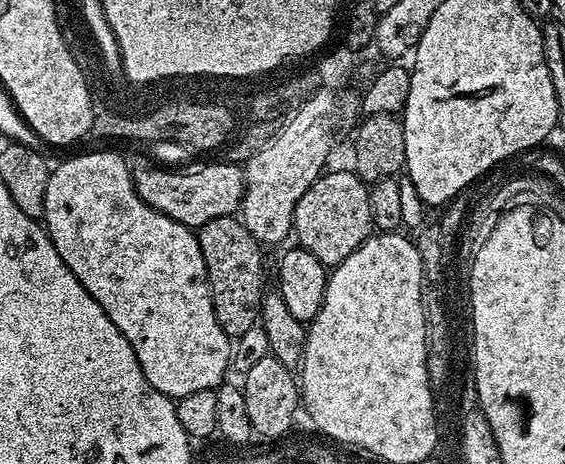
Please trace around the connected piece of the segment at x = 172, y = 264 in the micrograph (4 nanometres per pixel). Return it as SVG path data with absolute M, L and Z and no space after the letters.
M91 150L88 154L79 154L76 158L67 158L59 167L52 169L47 176L47 187L45 188L45 208L43 209L42 225L51 238L53 248L57 248L57 256L65 260L69 272L81 280L81 284L101 304L105 316L117 324L121 336L129 340L133 352L137 356L137 364L141 364L141 372L145 372L145 380L157 388L167 398L178 400L189 396L189 392L205 392L206 390L215 390L222 386L228 377L227 365L231 362L232 339L227 337L226 332L221 328L221 324L215 315L213 300L211 299L211 285L207 279L207 265L203 259L203 253L199 247L199 239L196 231L190 226L181 224L145 204L141 196L135 192L135 180L132 167L127 167L127 162L119 154L114 154L111 150Z

